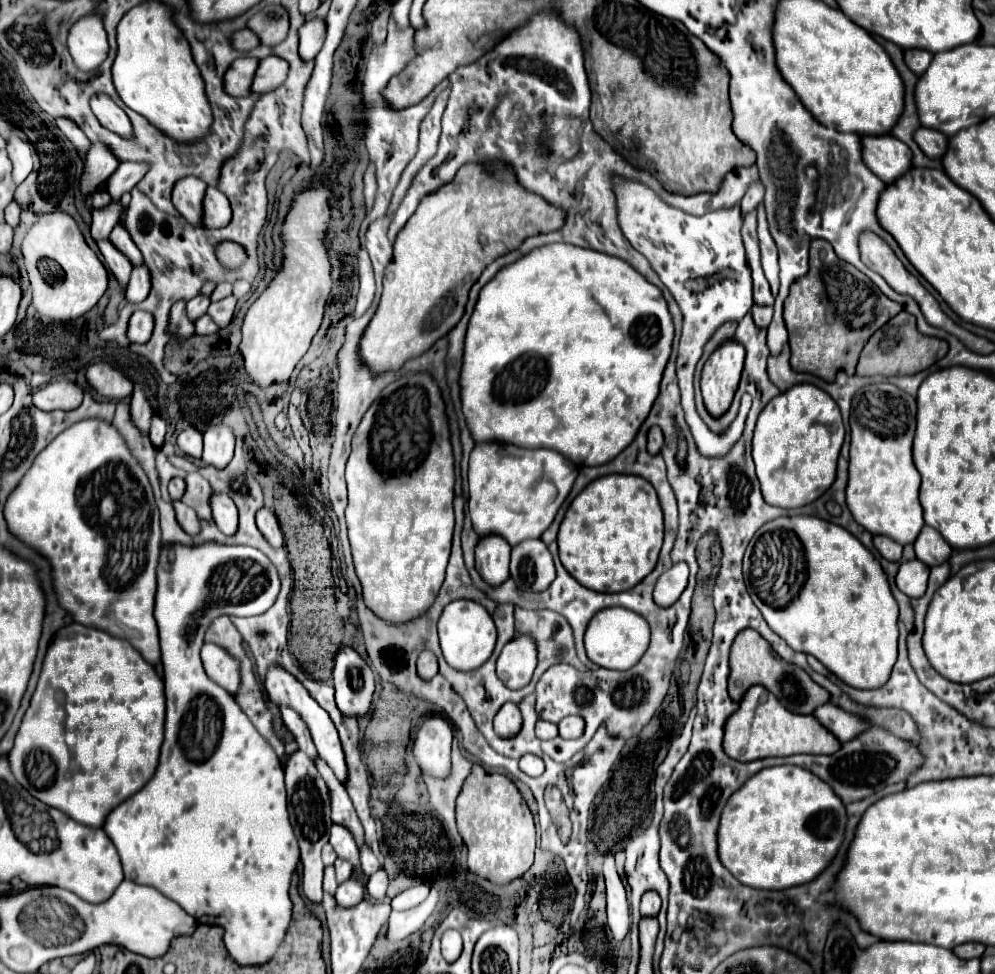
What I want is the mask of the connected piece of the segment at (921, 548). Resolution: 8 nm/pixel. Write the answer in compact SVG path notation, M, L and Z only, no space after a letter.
M923 526L921 534L915 540L915 554L921 562L925 562L927 566L939 566L949 560L951 552L951 546L935 528Z

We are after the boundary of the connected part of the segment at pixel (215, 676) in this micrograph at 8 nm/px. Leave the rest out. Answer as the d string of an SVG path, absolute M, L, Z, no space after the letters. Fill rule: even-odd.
M203 644L201 660L203 660L203 668L207 676L235 696L241 682L239 660L233 658L227 650L223 650L217 644Z

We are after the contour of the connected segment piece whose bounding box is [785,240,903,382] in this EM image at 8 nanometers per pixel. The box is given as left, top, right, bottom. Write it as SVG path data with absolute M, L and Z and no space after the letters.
M813 240L809 250L809 274L791 286L785 300L791 366L797 372L809 372L827 382L833 382L839 370L853 376L859 352L871 334L901 310L903 306L889 300L863 272L839 260L829 242Z

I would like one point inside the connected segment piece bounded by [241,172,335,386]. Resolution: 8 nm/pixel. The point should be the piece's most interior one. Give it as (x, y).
(278, 328)

